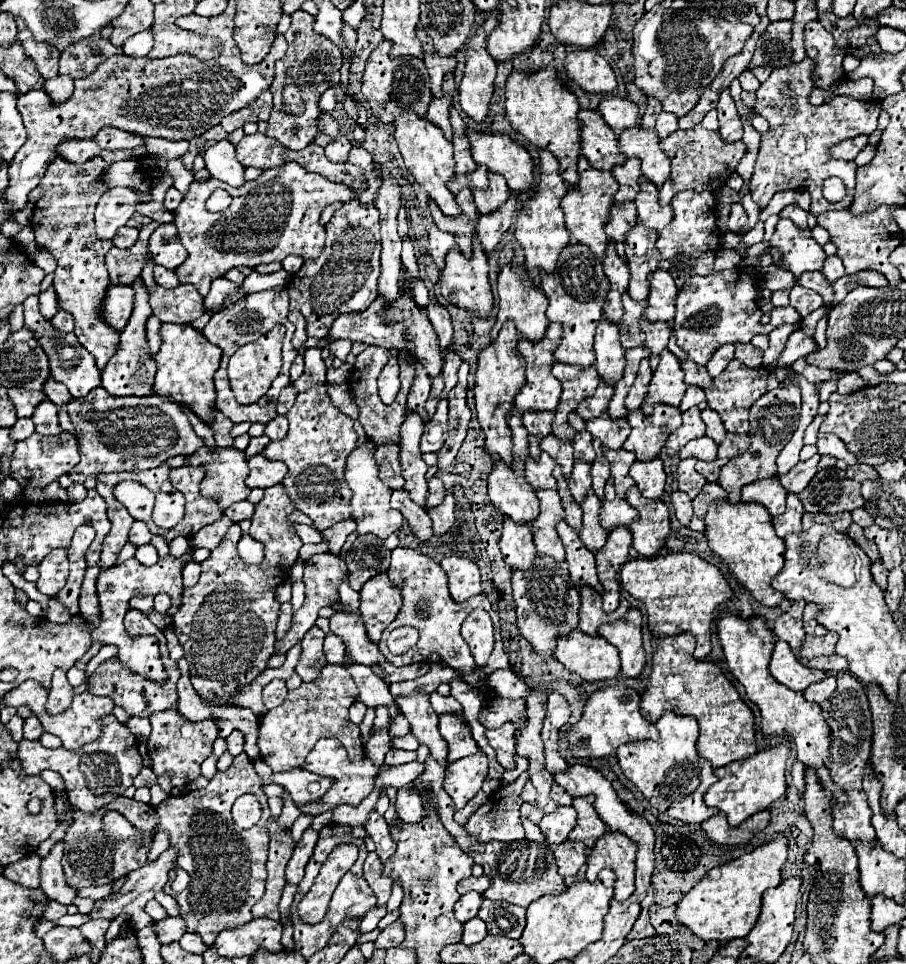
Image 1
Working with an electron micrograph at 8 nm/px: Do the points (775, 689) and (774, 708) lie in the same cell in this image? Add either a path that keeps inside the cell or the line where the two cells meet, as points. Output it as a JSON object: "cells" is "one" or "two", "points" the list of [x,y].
{"cells":"one","points":[[770,699]]}

